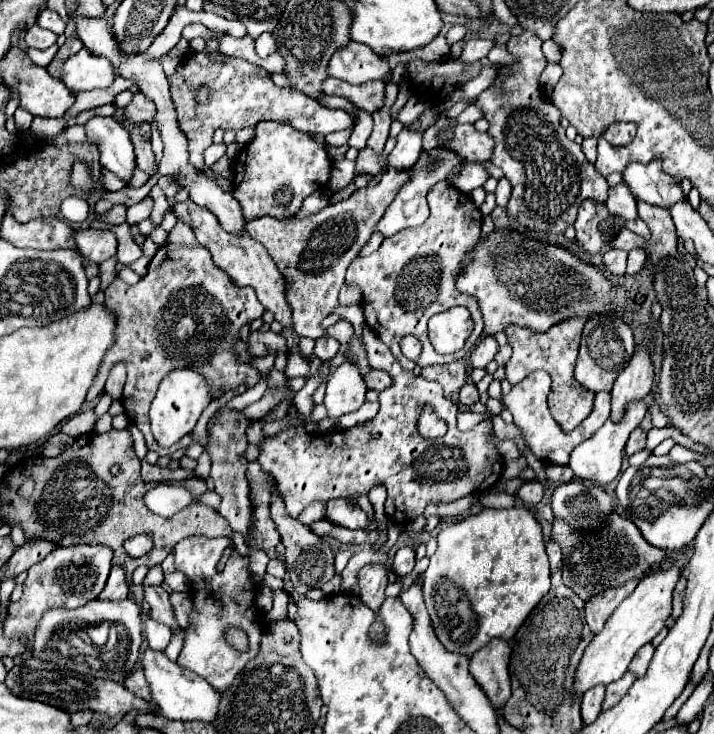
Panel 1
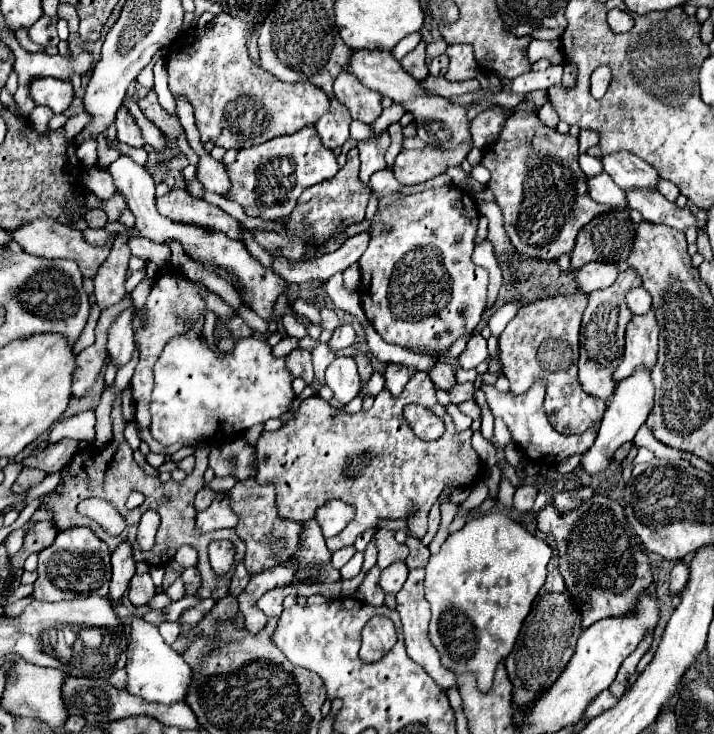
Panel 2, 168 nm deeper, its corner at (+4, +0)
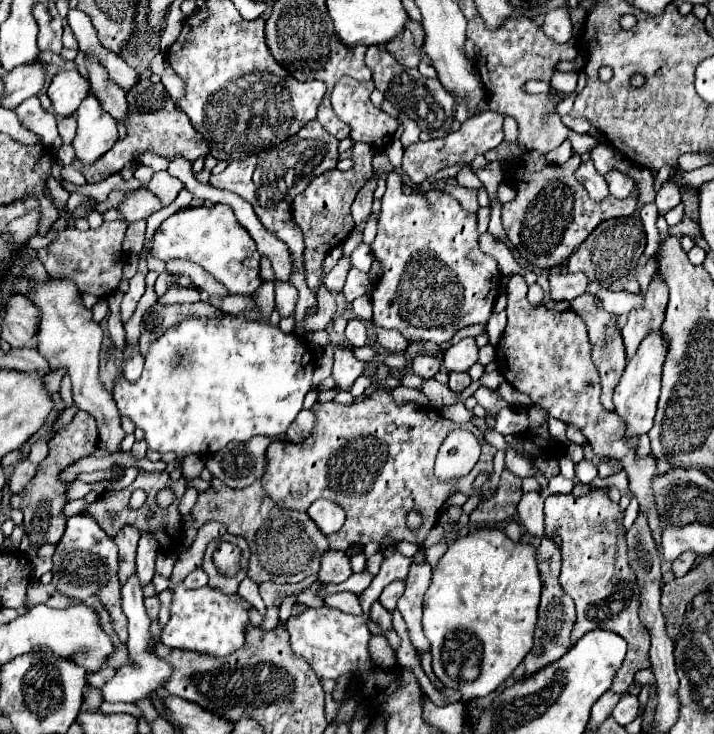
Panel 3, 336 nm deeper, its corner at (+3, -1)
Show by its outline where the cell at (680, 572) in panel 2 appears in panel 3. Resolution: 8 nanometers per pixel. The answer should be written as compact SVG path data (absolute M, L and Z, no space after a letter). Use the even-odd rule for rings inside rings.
M684 551L684 555L680 555L674 563L672 563L672 569L674 569L674 573L676 573L676 577L682 577L682 575L686 575L692 567L694 567L694 561L696 561L696 557L698 555L692 555L692 551Z

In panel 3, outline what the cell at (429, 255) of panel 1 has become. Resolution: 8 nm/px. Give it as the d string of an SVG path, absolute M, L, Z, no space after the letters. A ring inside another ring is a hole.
M397 172L386 175L386 193L382 197L382 213L378 221L378 233L370 245L374 257L384 265L384 275L380 277L374 293L374 325L382 329L396 329L408 341L424 339L432 343L444 343L452 339L462 327L474 323L488 323L496 297L500 293L500 269L494 257L486 255L478 247L478 219L468 215L460 203L438 191L428 191L422 195L402 193L402 183Z

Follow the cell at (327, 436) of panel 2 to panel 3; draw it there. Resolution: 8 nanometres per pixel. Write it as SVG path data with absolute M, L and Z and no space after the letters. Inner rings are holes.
M378 389L368 399L352 405L328 401L316 403L312 409L316 411L316 427L304 443L270 443L266 450L270 465L265 469L262 483L264 491L274 503L278 503L278 507L306 511L312 501L320 497L338 503L346 511L346 527L330 535L330 547L336 551L366 543L382 545L386 539L394 545L410 541L422 547L452 489L460 485L458 491L464 491L464 487L468 487L464 483L474 485L474 479L480 473L486 473L486 483L480 489L474 489L474 493L480 495L482 501L496 493L490 485L496 447L492 447L472 423L460 425L448 421L436 409L418 409L414 403L398 407L392 393L384 389ZM454 429L472 431L482 445L482 455L478 465L466 477L460 477L458 481L440 481L434 475L436 455L448 433ZM410 511L422 515L420 531L408 529L406 515Z

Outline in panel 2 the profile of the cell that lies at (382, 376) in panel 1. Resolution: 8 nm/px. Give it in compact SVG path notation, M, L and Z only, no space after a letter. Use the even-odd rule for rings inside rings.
M387 364L385 372L383 372L383 378L385 378L385 388L391 392L391 394L401 394L403 386L407 384L407 380L411 378L415 370L411 368L405 368L401 364Z

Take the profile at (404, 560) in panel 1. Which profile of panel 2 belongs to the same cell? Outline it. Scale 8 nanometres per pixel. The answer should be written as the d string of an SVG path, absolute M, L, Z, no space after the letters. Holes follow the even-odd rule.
M397 560L397 562L389 564L389 566L381 572L381 588L383 588L385 592L397 594L397 592L401 590L401 586L405 584L407 574L409 574L409 568L407 568L405 562Z

